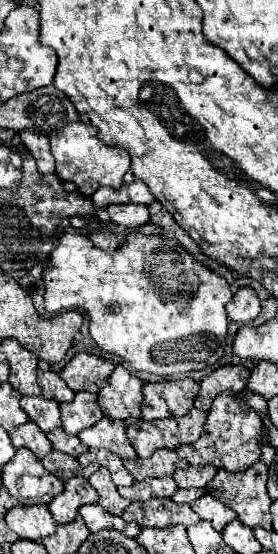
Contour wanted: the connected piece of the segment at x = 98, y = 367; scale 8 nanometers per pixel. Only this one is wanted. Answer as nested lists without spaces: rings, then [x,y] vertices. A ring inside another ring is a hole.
[[[88,352],[76,354],[60,372],[60,378],[74,390],[86,390],[86,392],[100,392],[104,382],[114,370],[114,362],[98,358]]]

